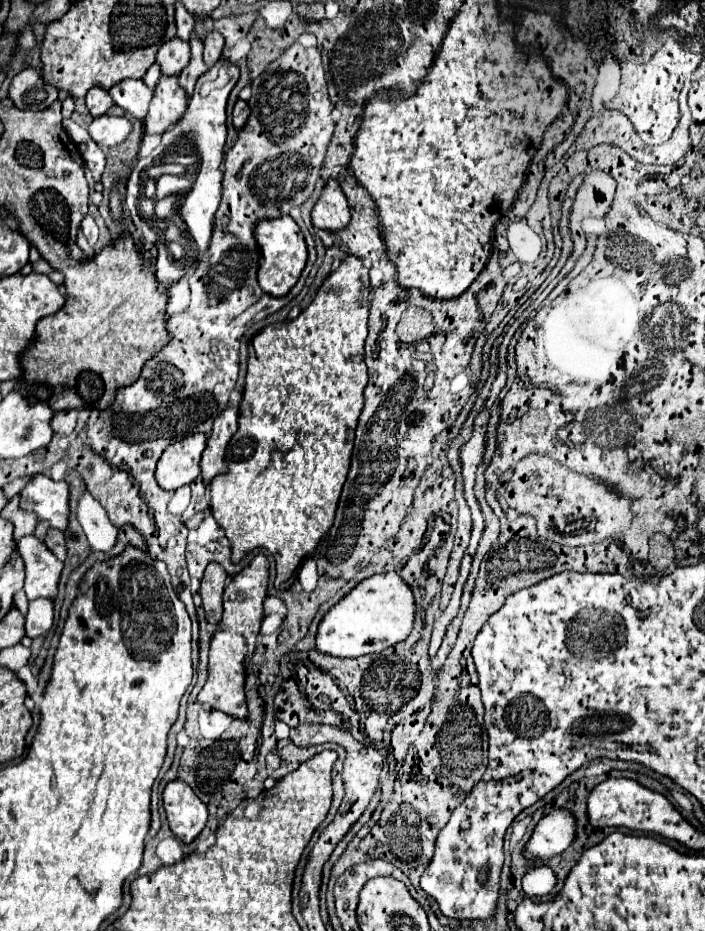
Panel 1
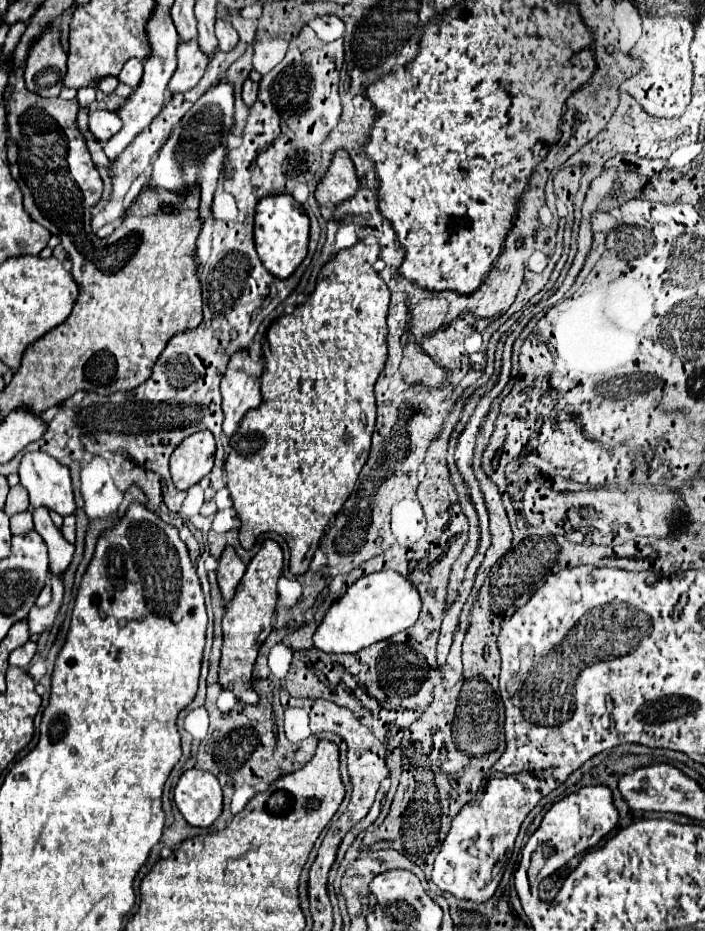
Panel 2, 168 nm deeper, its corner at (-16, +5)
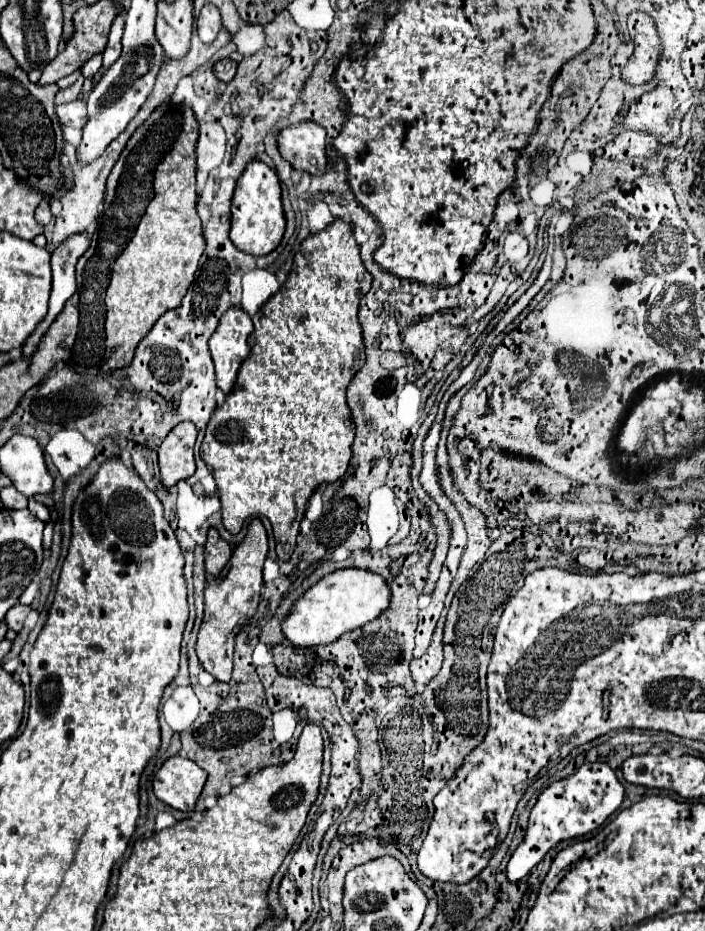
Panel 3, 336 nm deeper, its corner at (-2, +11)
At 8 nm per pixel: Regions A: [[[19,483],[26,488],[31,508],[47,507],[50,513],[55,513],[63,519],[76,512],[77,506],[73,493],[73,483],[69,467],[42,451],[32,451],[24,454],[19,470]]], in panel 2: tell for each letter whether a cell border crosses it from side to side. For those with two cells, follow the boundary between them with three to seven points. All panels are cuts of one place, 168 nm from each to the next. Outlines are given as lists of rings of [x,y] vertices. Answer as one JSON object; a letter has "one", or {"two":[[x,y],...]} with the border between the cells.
{"A":"one"}

